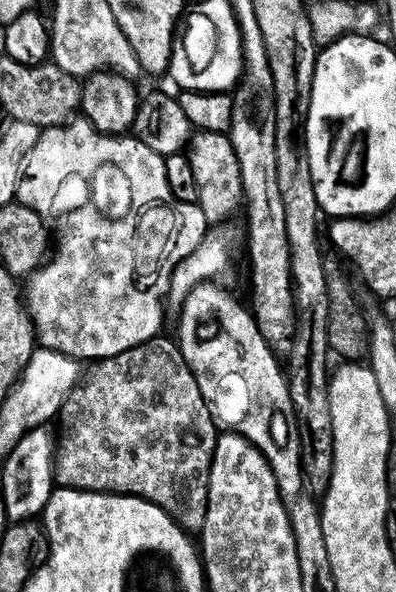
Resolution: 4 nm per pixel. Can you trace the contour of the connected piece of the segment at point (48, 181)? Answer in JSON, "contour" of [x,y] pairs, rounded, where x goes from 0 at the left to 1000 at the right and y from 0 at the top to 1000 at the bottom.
{"contour":[[[199,196],[199,209],[184,208],[184,220],[164,223],[126,223],[121,216],[101,221],[93,242],[56,274],[43,302],[40,340],[86,363],[101,355],[124,351],[124,328],[139,318],[139,307],[149,307],[174,291],[210,291],[205,280],[215,277],[220,291],[235,287],[255,274],[290,270],[290,260],[321,260],[321,287],[331,304],[346,311],[346,318],[361,318],[361,341],[381,341],[396,334],[434,331],[432,318],[422,311],[422,284],[417,267],[394,260],[371,243],[351,233],[331,230],[331,243],[280,243],[280,236],[260,236],[260,225],[240,230],[242,215],[212,196]]]}

